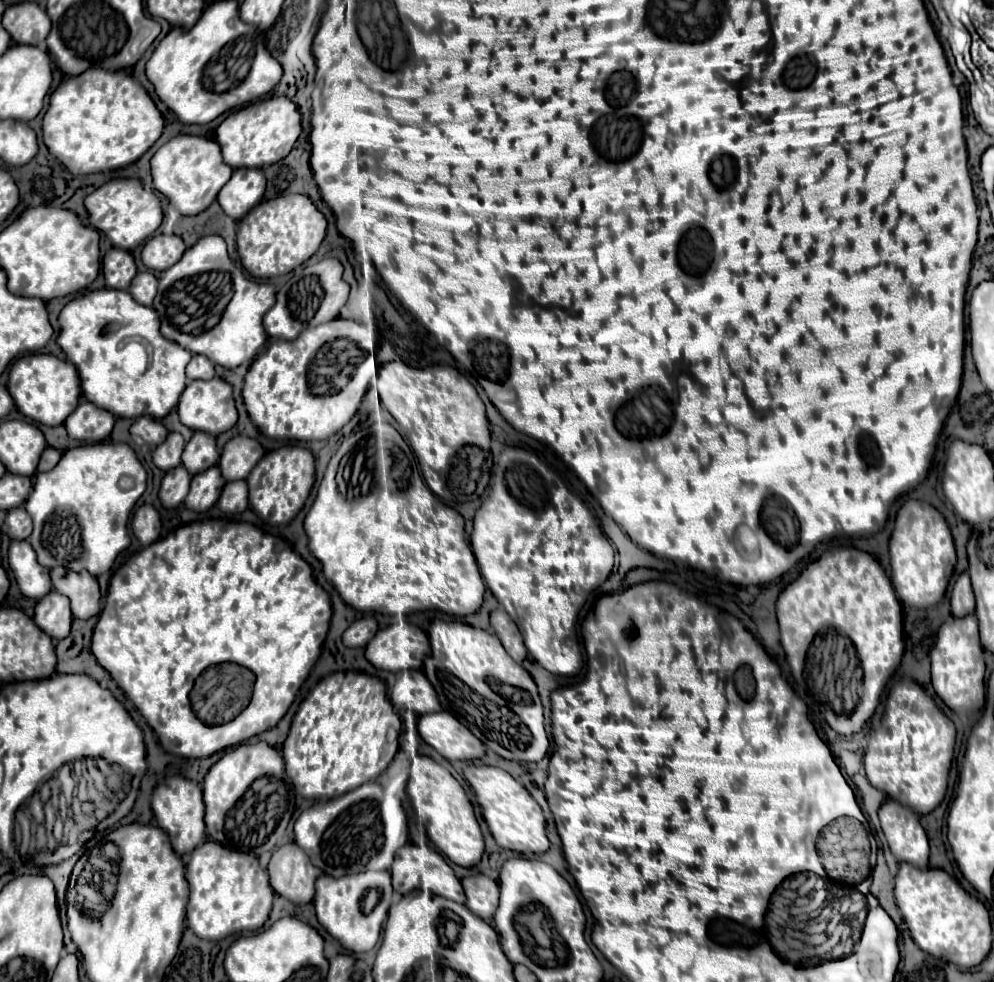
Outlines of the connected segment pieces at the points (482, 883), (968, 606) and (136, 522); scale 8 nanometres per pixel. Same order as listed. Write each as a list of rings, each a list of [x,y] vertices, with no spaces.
[[[475,875],[463,879],[463,889],[467,897],[467,909],[483,921],[491,923],[499,903],[499,885],[485,875]]]
[[[961,573],[955,577],[953,589],[951,589],[951,611],[955,617],[967,617],[975,613],[975,597],[973,597],[973,589],[967,573]]]
[[[149,503],[141,505],[133,515],[131,529],[143,547],[155,543],[161,533],[161,519],[159,519],[159,513],[155,511],[155,507]]]

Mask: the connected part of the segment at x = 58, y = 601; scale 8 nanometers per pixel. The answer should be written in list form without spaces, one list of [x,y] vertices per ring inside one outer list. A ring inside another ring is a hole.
[[[51,591],[45,599],[39,599],[35,607],[35,623],[55,641],[69,637],[73,623],[69,599],[57,591]]]

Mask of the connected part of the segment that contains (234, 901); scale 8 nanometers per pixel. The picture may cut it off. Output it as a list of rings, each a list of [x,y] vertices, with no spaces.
[[[205,841],[191,853],[187,863],[187,881],[191,885],[187,925],[201,939],[219,941],[233,933],[257,931],[269,919],[275,891],[269,885],[269,875],[261,871],[253,855],[229,851],[219,843]]]

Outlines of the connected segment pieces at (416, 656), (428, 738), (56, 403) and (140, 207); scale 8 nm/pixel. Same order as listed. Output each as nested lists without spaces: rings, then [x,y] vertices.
[[[395,623],[369,641],[365,657],[373,667],[391,673],[423,669],[423,661],[429,657],[429,639],[417,625]]]
[[[447,711],[423,715],[419,719],[419,735],[449,763],[475,763],[485,757],[483,743]]]
[[[25,355],[13,363],[9,371],[9,385],[7,385],[17,409],[47,427],[57,427],[63,425],[65,419],[77,409],[79,399],[81,399],[81,383],[79,383],[79,373],[73,363],[61,361],[55,355]]]
[[[113,179],[93,191],[85,199],[85,207],[89,211],[89,225],[111,241],[113,247],[133,251],[141,243],[145,243],[161,225],[161,205],[153,191],[147,191],[137,179]]]

